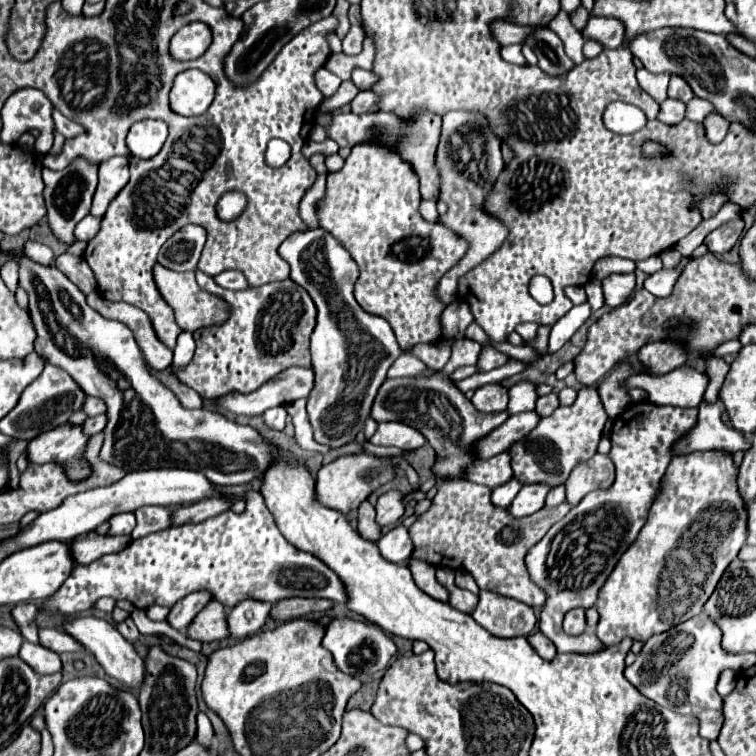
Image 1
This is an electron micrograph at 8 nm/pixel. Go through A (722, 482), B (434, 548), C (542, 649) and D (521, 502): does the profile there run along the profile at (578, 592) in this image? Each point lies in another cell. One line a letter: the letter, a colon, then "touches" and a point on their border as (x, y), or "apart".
A: touches (636, 536)
B: touches (530, 548)
C: touches (549, 639)
D: apart

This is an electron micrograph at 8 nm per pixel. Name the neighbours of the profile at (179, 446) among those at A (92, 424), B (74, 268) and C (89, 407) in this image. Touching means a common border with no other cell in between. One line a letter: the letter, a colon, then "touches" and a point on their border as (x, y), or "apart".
A: touches (106, 422)
B: touches (70, 279)
C: touches (100, 399)

